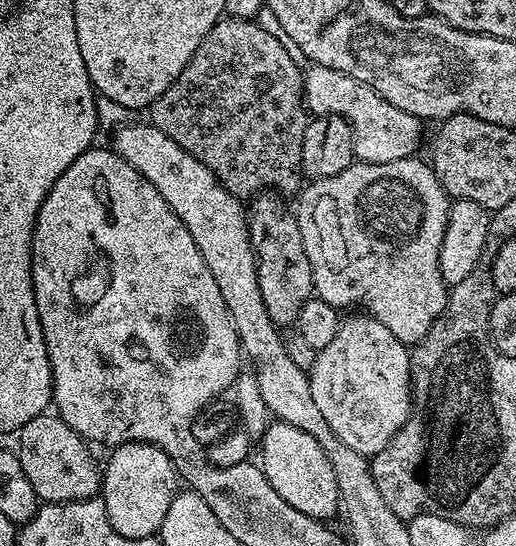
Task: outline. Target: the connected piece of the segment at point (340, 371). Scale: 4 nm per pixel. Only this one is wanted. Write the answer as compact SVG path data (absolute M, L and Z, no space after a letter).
M361 317L339 321L336 340L315 353L314 366L308 373L312 400L316 400L320 416L328 420L328 428L348 448L373 456L387 446L410 415L410 350L380 320Z

